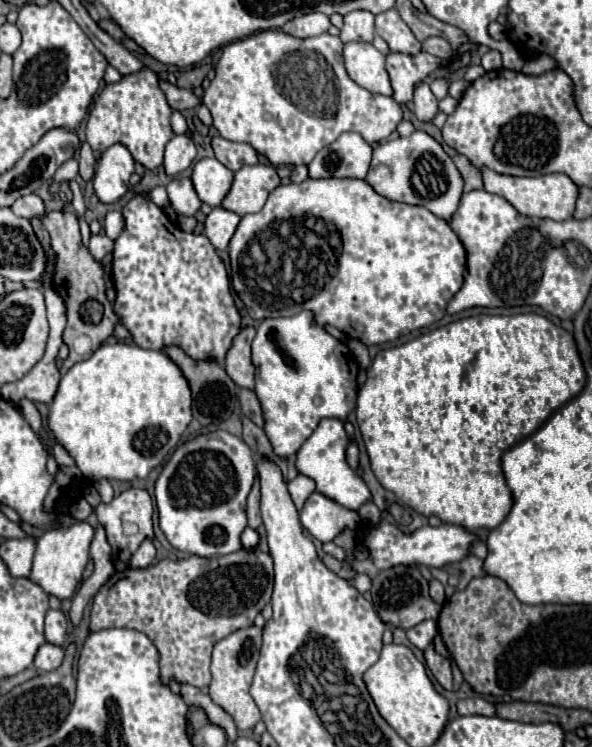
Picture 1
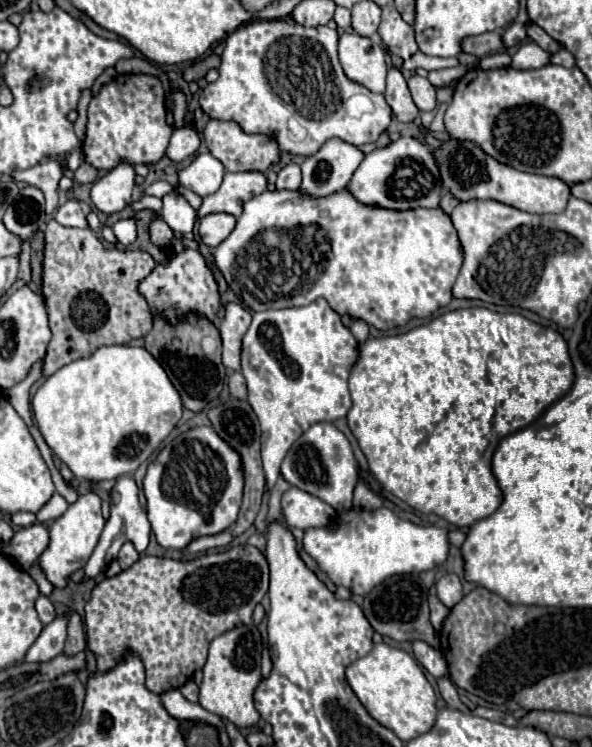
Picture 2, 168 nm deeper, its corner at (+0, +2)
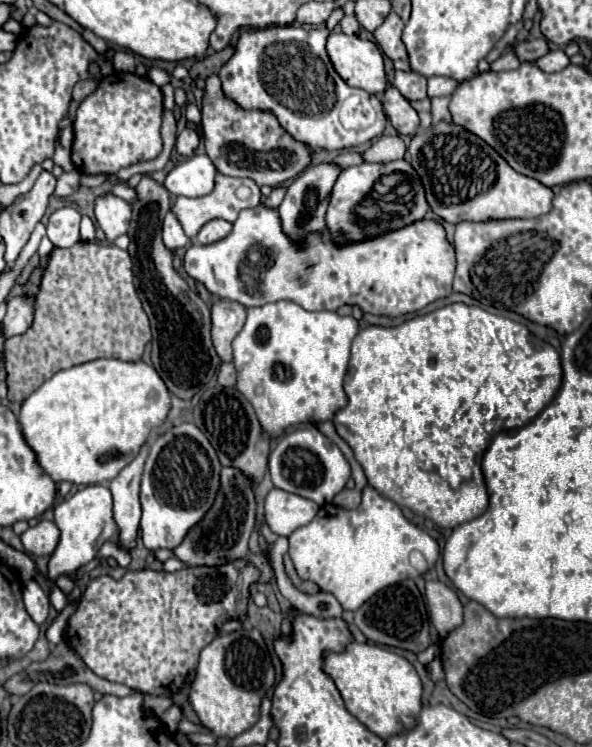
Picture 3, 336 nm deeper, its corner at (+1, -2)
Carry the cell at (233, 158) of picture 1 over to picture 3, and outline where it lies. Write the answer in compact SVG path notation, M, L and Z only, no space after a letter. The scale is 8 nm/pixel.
M216 74L206 78L202 102L202 134L206 154L220 174L252 178L258 186L282 186L310 164L310 148L288 136L272 114L242 110L234 102L228 102L228 98L220 94L220 78Z

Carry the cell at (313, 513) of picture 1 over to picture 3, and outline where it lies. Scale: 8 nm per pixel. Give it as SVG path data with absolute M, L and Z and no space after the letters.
M278 488L268 492L264 508L266 508L264 510L266 524L278 536L290 536L300 526L306 526L308 522L312 522L312 518L320 510L316 502Z

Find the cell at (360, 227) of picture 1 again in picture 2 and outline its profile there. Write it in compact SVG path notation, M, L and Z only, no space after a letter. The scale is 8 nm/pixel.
M273 190L273 192L263 192L255 198L251 198L249 202L245 202L243 206L243 214L237 220L235 230L215 248L211 250L213 254L213 264L217 266L217 270L223 274L223 278L227 280L229 288L235 292L235 296L253 312L259 310L271 310L271 308L289 308L289 306L305 306L315 302L317 298L325 298L329 302L329 306L339 314L351 314L353 318L361 318L367 324L379 328L379 330L391 330L397 326L405 326L411 318L427 318L431 316L435 310L447 306L451 302L451 288L453 282L457 280L459 268L461 268L461 244L457 238L457 232L453 228L451 218L441 210L427 210L427 208L413 208L413 210L405 210L405 212L397 212L397 210L385 210L385 208L377 208L377 206L363 206L361 202L357 202L347 190L341 190L337 194L331 194L327 198L307 198L303 194L299 194L297 190Z

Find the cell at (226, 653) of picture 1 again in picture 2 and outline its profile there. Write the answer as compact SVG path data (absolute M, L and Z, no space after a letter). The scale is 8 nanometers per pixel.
M235 626L233 630L217 636L209 646L205 678L199 686L199 704L237 728L255 726L259 722L259 712L253 706L253 692L261 682L261 654L263 640L257 626Z

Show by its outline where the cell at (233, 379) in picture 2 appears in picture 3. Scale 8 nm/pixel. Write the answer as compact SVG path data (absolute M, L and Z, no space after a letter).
M224 362L224 364L220 366L220 372L218 372L218 384L220 384L220 386L226 386L226 388L236 386L236 368L234 368L232 364Z

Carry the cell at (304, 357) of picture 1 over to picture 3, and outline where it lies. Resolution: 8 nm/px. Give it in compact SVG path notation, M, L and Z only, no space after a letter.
M280 300L274 304L248 308L248 318L242 332L234 338L234 366L238 372L236 388L242 396L254 406L262 430L272 438L280 438L288 428L310 424L310 422L328 422L338 410L348 404L344 392L344 374L350 358L350 344L356 338L360 324L352 316L340 316L338 312L308 312L292 300Z

